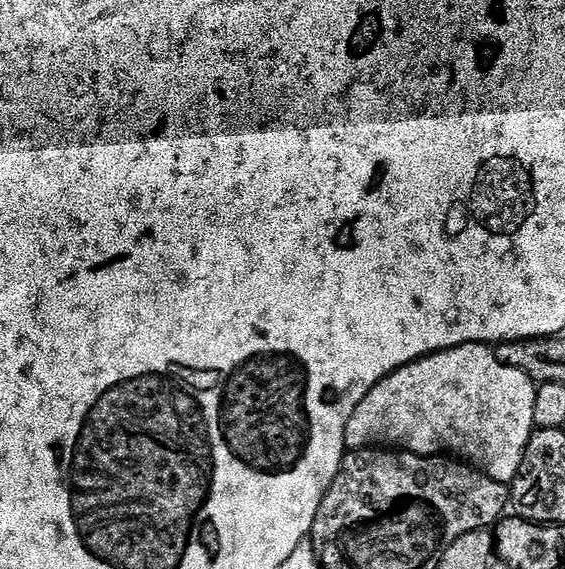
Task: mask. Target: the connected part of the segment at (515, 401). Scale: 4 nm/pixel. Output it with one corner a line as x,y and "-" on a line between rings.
461,344
431,356
413,360
388,374
356,406
346,427
347,449
389,446
414,452
417,456
449,454
484,473
496,482
509,485
522,465
530,435
536,430
532,410
536,407
537,387
524,370
504,366
484,344

